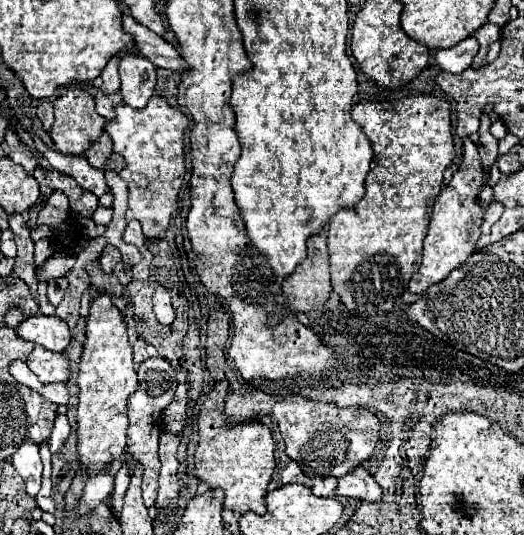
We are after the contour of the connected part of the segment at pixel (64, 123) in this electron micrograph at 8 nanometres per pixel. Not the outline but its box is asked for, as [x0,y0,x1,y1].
[49,89,107,155]

